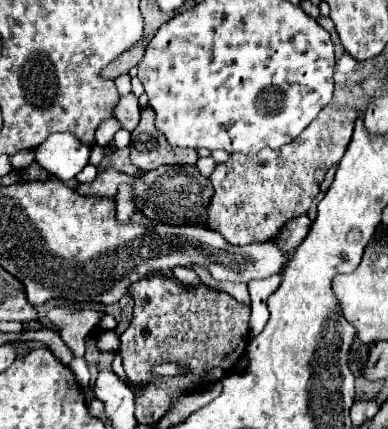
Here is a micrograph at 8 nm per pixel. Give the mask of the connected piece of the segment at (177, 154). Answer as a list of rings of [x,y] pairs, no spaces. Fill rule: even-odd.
[[[148,106],[140,114],[140,124],[132,132],[132,142],[130,142],[130,158],[132,164],[138,166],[142,172],[150,172],[162,164],[196,164],[198,152],[194,148],[174,148],[166,142],[166,136],[154,126],[154,110]]]

